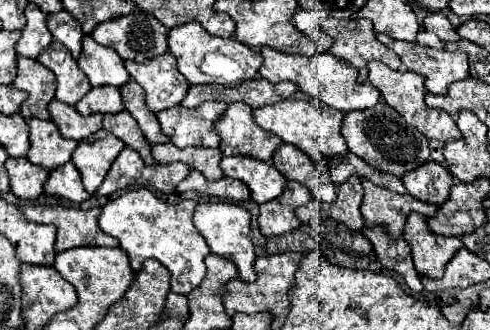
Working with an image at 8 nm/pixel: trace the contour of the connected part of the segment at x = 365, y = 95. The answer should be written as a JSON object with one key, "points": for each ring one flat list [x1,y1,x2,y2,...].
{"points":[[261,48,261,56,263,56,263,64,259,68,259,74,263,78,267,78,273,84,283,82,283,80,295,82,303,92,311,94,313,98,319,98,321,102,325,102,327,106,331,106,335,110,341,110,343,114,347,114,351,110,373,108,381,100,381,94,375,86,357,84,357,68,339,60,331,52,319,52,311,58,307,58,307,56,297,56,297,54,283,54,273,48]]}

